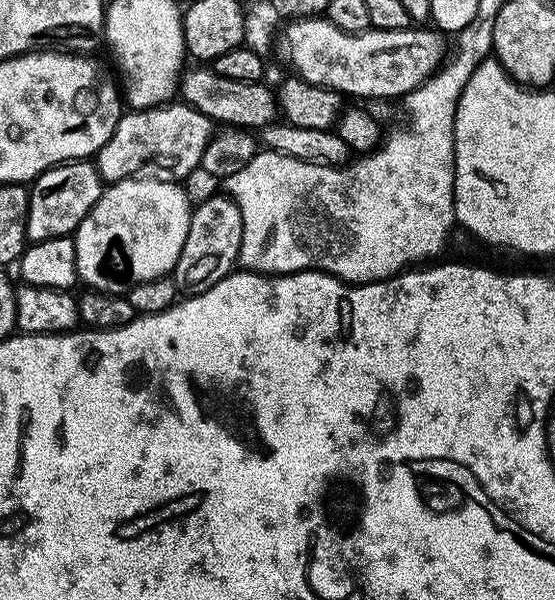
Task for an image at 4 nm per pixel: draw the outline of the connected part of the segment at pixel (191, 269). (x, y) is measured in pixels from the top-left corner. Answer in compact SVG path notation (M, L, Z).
M226 194L208 196L192 209L190 230L174 269L176 287L181 293L195 294L210 290L237 267L242 244L242 216L238 206Z

